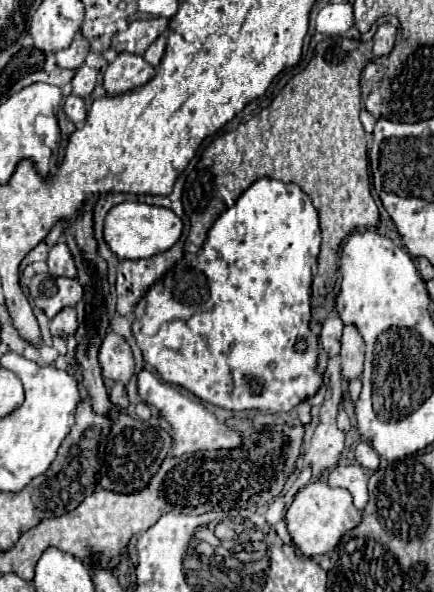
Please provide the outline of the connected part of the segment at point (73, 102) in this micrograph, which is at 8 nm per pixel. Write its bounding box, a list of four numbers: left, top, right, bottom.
[64,95,86,123]

